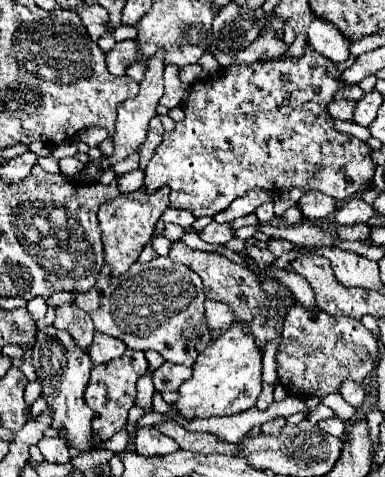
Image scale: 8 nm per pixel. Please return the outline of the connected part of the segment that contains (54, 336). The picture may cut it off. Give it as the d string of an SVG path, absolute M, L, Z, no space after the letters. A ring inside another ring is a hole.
M49 325L45 329L37 331L35 343L33 343L33 365L37 369L37 377L43 385L43 397L47 405L51 405L53 411L53 427L55 429L65 429L67 431L67 445L71 457L77 457L85 451L93 451L91 441L93 429L91 429L91 419L93 419L93 409L85 405L83 391L89 381L89 371L93 367L91 357L87 355L85 349L81 349L71 333L57 329L55 325Z

